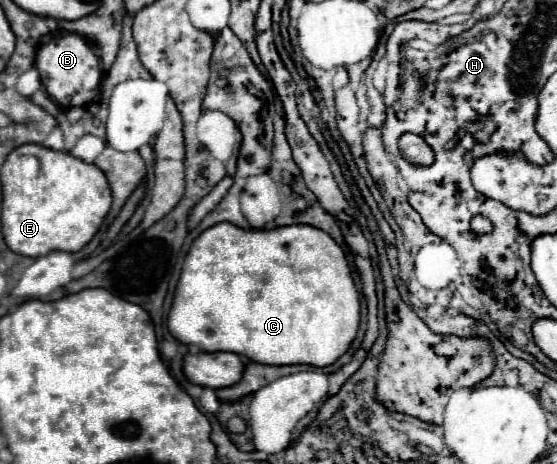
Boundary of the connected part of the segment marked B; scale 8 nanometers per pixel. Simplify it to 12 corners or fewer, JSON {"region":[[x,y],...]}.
{"region":[[77,33],[37,53],[47,93],[63,107],[99,95],[101,61]]}

